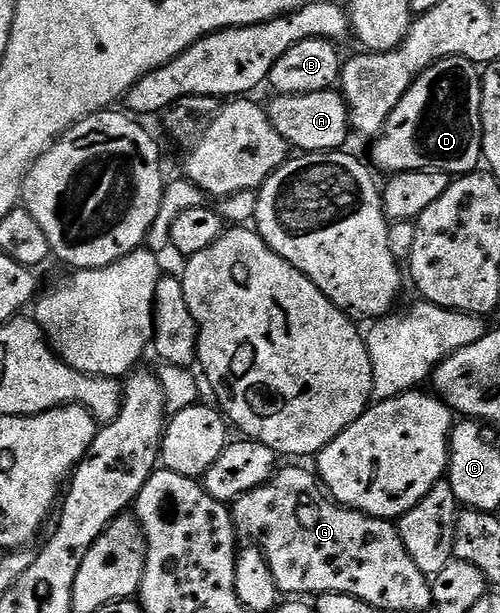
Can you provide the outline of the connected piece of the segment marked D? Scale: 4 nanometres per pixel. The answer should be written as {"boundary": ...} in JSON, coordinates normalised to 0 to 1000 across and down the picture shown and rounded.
{"boundary":[[[892,93],[850,113],[792,168],[744,237],[748,263],[772,285],[842,276],[880,276],[902,285],[950,281],[968,263],[958,108],[932,93]]]}

